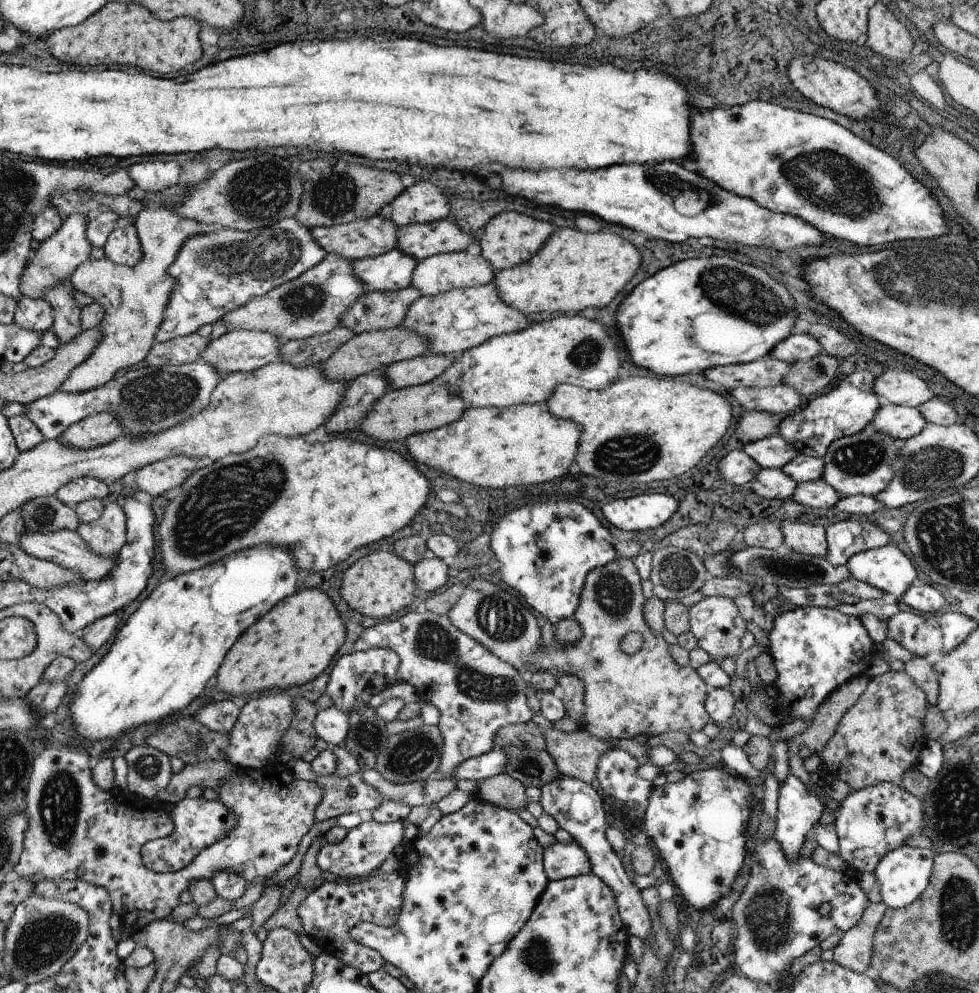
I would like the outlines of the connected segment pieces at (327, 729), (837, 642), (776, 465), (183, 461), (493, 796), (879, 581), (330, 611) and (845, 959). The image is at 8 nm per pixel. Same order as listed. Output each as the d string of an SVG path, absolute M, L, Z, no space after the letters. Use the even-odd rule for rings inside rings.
M334 706L320 708L314 721L314 728L317 736L330 747L342 746L350 730L349 715Z
M794 607L780 611L773 619L769 631L770 654L776 667L778 678L774 682L780 694L779 702L783 714L812 720L818 707L843 683L852 677L866 673L875 659L876 649L866 627L857 616L848 616L836 607Z
M776 434L744 446L744 452L762 469L781 469L798 454L796 448Z
M177 456L149 464L136 471L134 489L146 498L164 495L175 486L181 486L196 470L198 458Z
M505 773L480 781L476 794L486 802L508 811L526 809L529 803L525 785Z
M893 543L853 554L845 565L852 577L886 593L890 600L900 601L908 588L918 581L914 563Z
M320 590L298 592L278 608L272 608L238 644L234 644L234 652L226 656L226 664L222 664L222 672L216 676L216 688L240 696L266 692L270 688L290 688L302 686L320 676L336 652L346 640L346 628L332 604L332 600Z
M883 901L866 908L858 924L841 936L840 943L833 949L837 964L858 974L870 972L874 936L886 910Z

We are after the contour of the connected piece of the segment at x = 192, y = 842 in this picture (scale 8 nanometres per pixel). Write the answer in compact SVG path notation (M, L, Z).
M184 797L184 800L170 806L170 812L173 831L180 840L180 854L190 856L190 858L176 858L176 860L192 860L196 855L200 855L204 848L209 848L214 842L222 840L236 826L236 818L230 814L230 810L224 804L210 802L202 797L197 799Z

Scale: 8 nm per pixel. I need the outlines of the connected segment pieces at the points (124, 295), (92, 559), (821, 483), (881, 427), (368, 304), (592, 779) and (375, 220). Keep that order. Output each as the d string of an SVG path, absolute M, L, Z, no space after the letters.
M202 160L200 162L190 161L181 170L181 178L176 186L164 189L159 193L146 192L146 196L142 196L145 202L145 209L141 210L135 220L137 232L140 234L141 247L144 252L144 258L141 262L133 267L117 265L110 259L85 260L80 267L74 272L70 280L73 288L88 294L94 298L95 302L101 304L104 308L104 315L100 323L97 325L97 331L101 334L101 339L88 355L84 363L80 363L73 368L69 374L69 378L62 383L60 390L69 393L83 393L98 387L104 387L109 380L117 379L125 372L130 372L132 366L140 364L142 360L149 354L150 348L156 342L157 332L161 330L161 324L164 322L165 311L168 310L169 298L173 292L175 280L169 275L169 268L176 260L178 251L181 246L185 245L185 240L191 236L206 234L211 227L201 224L198 221L181 217L175 211L171 211L169 206L172 203L179 203L183 199L183 194L189 191L194 183L204 182L210 174L214 174L216 169L212 167L212 160Z
M25 528L24 532L19 536L19 547L24 552L39 559L48 559L56 564L61 564L65 569L76 569L83 574L83 579L86 581L100 580L104 578L113 566L119 555L114 557L99 557L92 553L85 540L76 532L68 529L62 529L52 532L34 532Z
M824 479L798 483L791 499L810 508L832 508L842 497Z
M882 403L870 424L874 424L874 430L890 438L908 440L920 434L926 428L928 420L916 407Z
M413 286L394 292L364 292L341 316L340 325L355 335L400 327L409 306L420 296Z
M535 714L534 722L542 727L548 754L554 759L559 773L584 780L586 784L596 783L596 770L600 756L608 749L614 749L606 740L592 736L581 727L571 733L558 731L541 714Z
M375 215L369 218L360 218L347 224L310 229L314 240L326 250L326 253L336 252L342 258L354 261L376 257L388 253L398 246L398 226L392 220Z

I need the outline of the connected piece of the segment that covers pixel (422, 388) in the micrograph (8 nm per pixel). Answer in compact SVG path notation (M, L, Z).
M434 379L423 385L386 391L365 414L358 429L368 438L380 438L382 442L404 442L410 435L428 432L457 421L466 408L468 406L465 401L453 395L446 384Z

